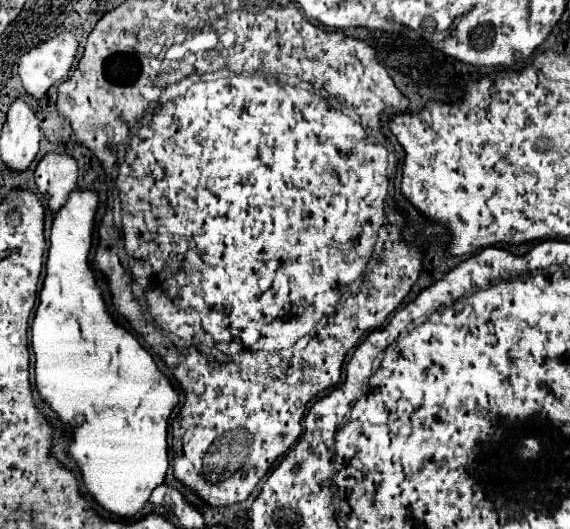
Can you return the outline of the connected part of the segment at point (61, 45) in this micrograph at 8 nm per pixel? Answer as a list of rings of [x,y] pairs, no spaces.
[[[67,32],[31,48],[19,62],[19,78],[25,94],[33,100],[43,100],[53,84],[65,82],[77,46],[75,36]]]

